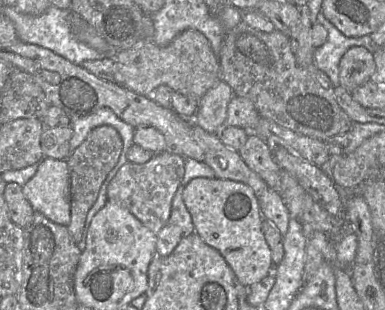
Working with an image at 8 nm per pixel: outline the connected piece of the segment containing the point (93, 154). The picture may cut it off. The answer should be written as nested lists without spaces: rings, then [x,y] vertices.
[[[102,125],[92,129],[86,139],[65,159],[70,174],[71,196],[71,218],[67,227],[75,243],[80,241],[87,213],[95,203],[108,173],[116,165],[121,151],[122,139],[119,133],[112,126]]]

